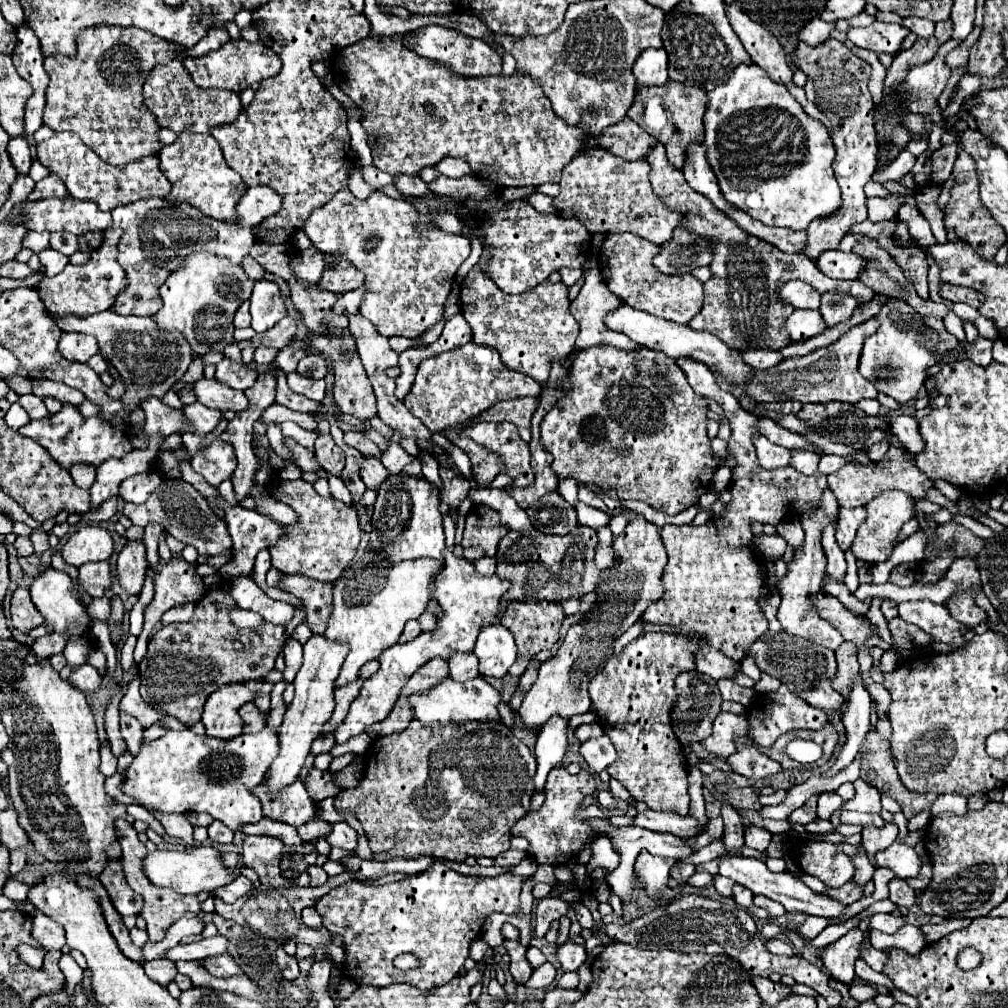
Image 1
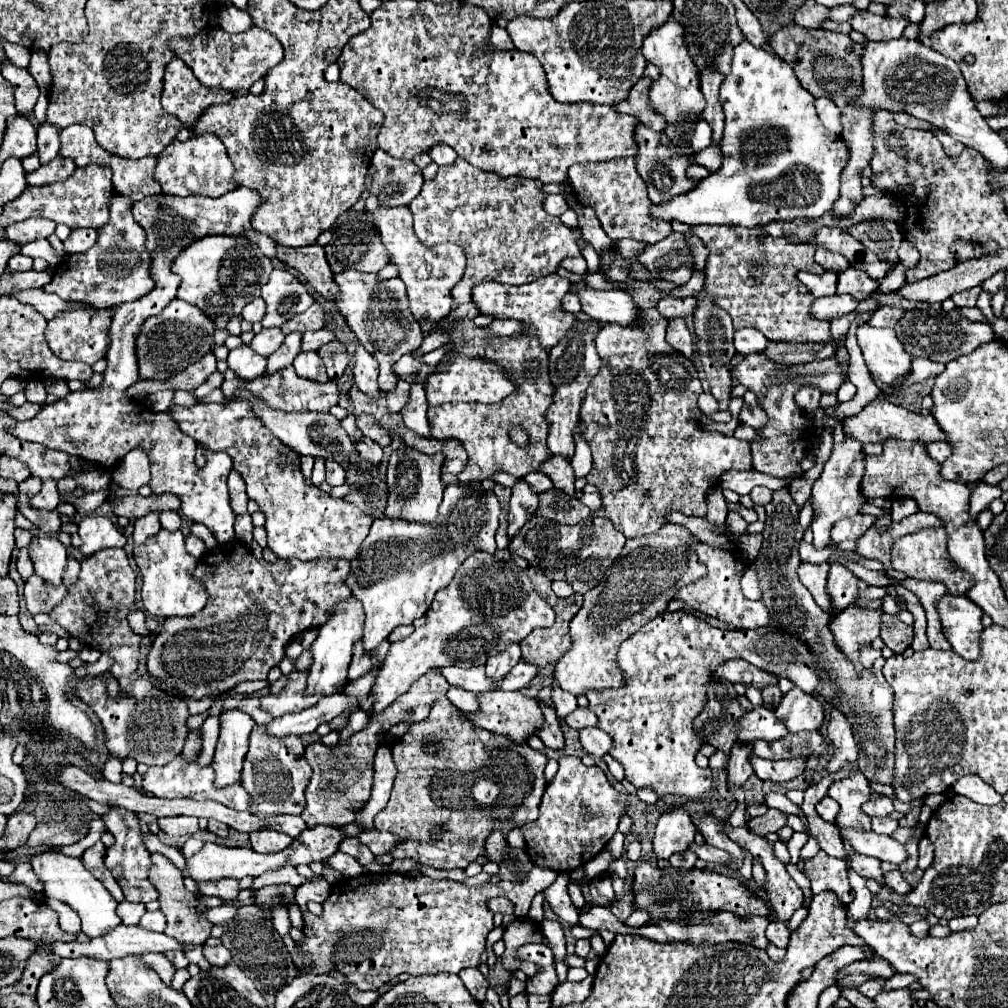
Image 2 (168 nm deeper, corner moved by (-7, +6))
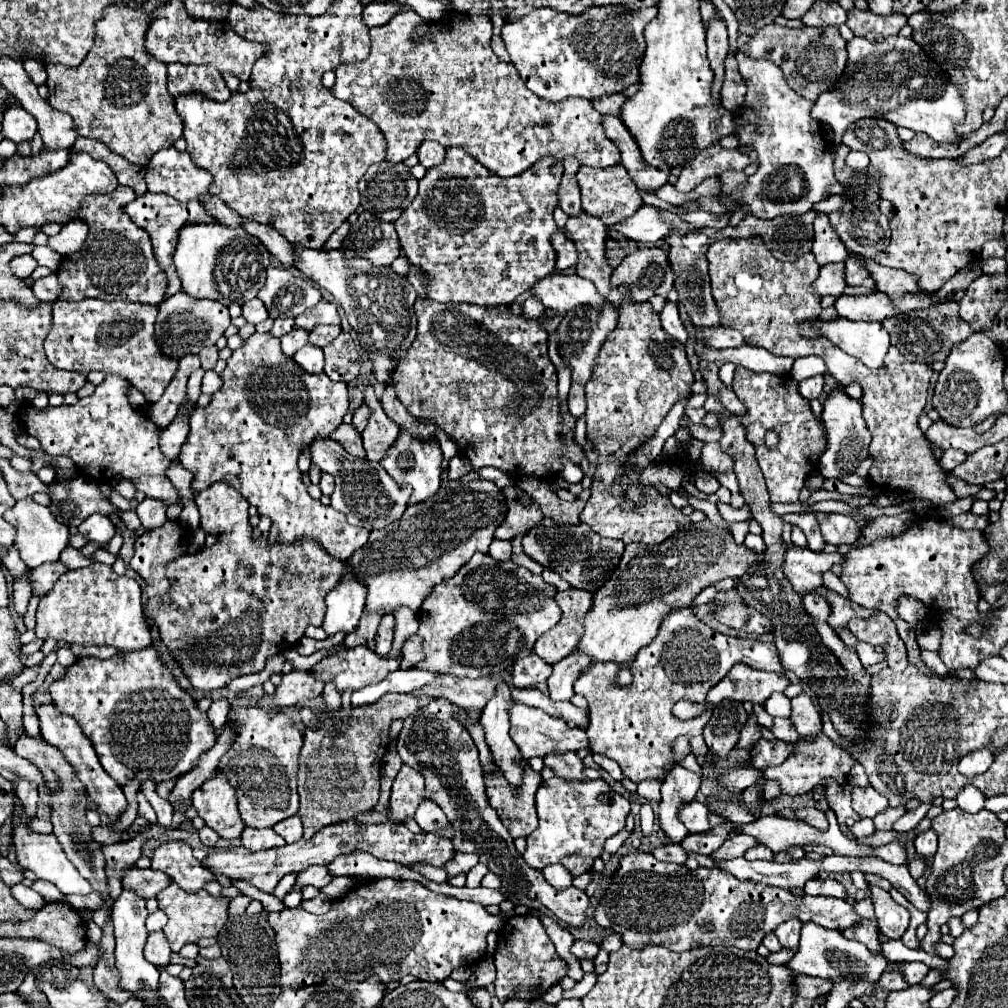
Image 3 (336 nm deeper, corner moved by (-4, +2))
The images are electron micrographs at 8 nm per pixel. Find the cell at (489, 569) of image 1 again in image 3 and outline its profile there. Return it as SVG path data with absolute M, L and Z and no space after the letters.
M493 539L491 547L489 547L489 555L491 555L493 559L499 559L499 561L511 559L511 541L499 541L499 539Z

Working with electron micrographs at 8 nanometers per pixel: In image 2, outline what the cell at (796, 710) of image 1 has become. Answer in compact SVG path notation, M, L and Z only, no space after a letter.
M790 689L780 705L774 709L776 717L786 725L790 733L798 731L816 731L824 721L824 709L814 695L804 693L802 689Z

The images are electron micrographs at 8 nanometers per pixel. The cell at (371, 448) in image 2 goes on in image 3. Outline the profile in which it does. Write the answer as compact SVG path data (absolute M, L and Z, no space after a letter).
M343 423L339 425L331 437L341 443L341 447L345 447L347 453L351 453L353 457L365 457L365 449L363 449L363 443L361 443L361 435L357 433L357 429L349 423Z

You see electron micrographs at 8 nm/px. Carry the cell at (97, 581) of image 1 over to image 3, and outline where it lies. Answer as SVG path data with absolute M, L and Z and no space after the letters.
M105 563L67 571L57 579L55 587L39 601L35 635L39 639L57 639L79 645L113 645L119 647L123 655L151 645L139 583L127 575L115 575Z

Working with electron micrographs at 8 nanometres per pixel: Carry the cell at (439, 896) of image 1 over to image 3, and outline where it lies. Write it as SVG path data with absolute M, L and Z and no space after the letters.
M377 879L369 885L351 889L343 899L333 901L325 915L307 913L303 907L285 907L279 913L269 913L269 925L275 931L277 955L281 963L281 989L301 989L325 979L355 979L365 981L377 975L383 983L399 981L407 973L425 981L443 981L457 967L473 967L485 955L487 933L499 931L505 925L501 913L491 915L481 903L459 901L441 893L433 893L415 881Z

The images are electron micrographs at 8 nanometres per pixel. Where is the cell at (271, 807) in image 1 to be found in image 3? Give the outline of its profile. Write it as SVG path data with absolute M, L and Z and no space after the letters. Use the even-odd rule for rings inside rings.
M237 697L227 715L233 743L221 757L217 771L221 771L235 789L239 813L247 827L273 827L291 817L299 809L297 795L297 759L303 747L301 729L287 711L271 713L261 707L255 697ZM257 715L263 715L257 719Z

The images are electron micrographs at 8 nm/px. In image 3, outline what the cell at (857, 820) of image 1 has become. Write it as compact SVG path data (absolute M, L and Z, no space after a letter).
M871 785L867 787L853 787L851 789L851 797L853 797L853 809L861 815L861 817L875 817L879 811L883 811L887 807L887 797L877 793Z

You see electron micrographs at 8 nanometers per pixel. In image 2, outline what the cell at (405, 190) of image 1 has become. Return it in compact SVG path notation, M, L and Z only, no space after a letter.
M376 149L372 157L374 179L372 193L378 195L378 201L388 207L396 207L400 203L410 203L418 197L424 177L420 167L416 167L408 159L394 159L382 149Z

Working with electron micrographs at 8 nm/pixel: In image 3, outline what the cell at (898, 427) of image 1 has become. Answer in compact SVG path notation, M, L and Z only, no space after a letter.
M949 449L949 451L945 451L943 453L943 457L941 457L941 465L945 467L945 469L955 469L957 465L961 465L963 461L965 461L965 453L961 453L961 451L955 451L955 449Z

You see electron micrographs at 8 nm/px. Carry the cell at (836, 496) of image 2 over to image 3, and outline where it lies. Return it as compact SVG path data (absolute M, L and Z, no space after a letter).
M839 385L833 389L823 405L823 425L827 433L827 451L821 455L819 469L825 479L841 479L849 471L855 471L857 465L867 457L867 449L871 443L871 433L865 425L865 419L861 415L861 403L851 399L845 393L845 385Z

